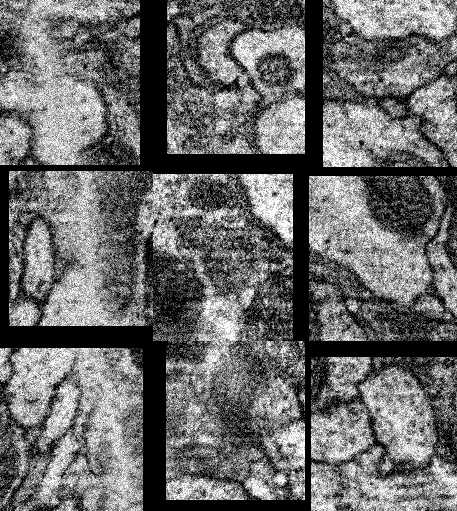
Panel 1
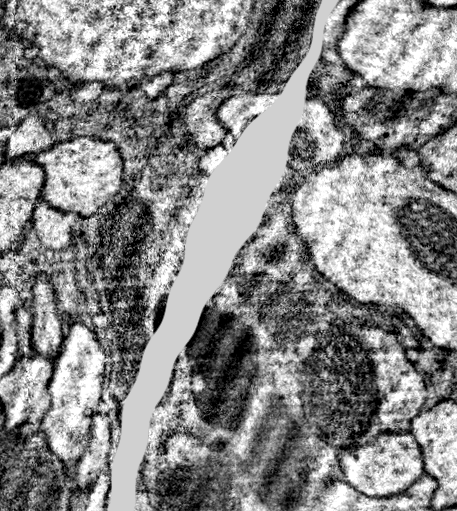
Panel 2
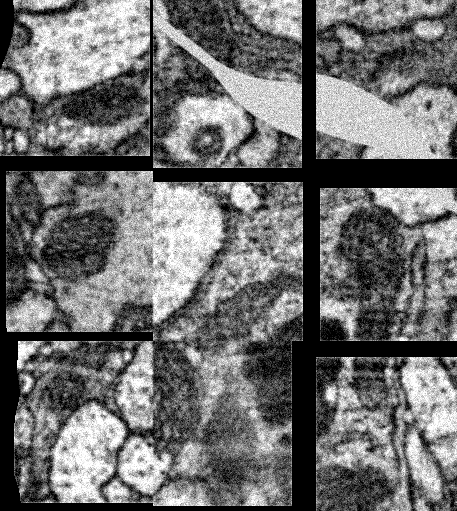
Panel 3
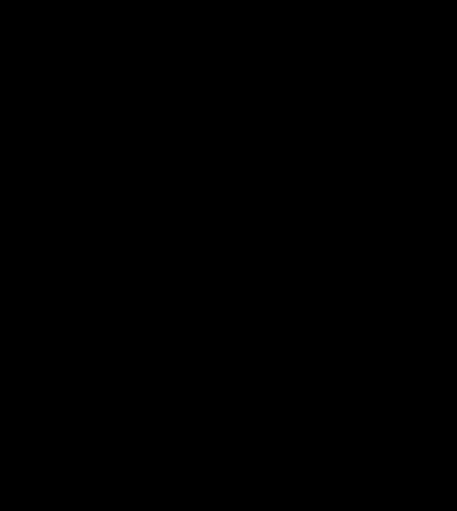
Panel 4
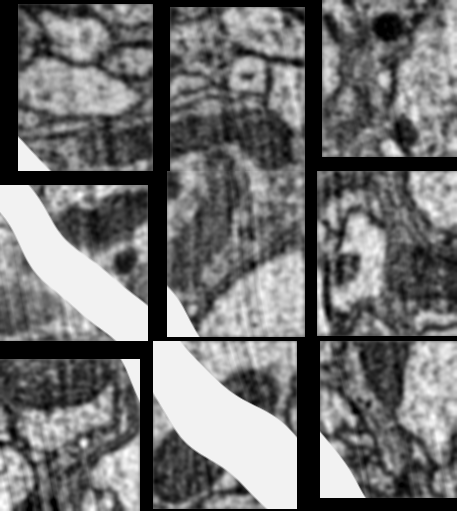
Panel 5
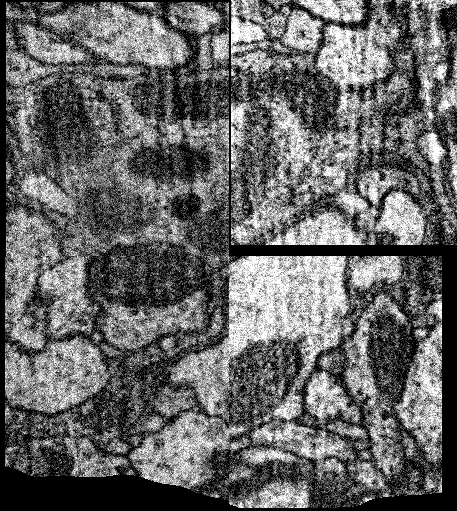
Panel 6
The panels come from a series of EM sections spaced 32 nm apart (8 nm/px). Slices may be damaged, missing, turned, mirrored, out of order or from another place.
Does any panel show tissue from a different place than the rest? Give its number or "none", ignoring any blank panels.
none

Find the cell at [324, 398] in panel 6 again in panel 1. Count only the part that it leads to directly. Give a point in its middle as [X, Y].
[445, 126]

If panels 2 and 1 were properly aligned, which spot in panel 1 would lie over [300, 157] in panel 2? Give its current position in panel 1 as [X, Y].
[268, 82]

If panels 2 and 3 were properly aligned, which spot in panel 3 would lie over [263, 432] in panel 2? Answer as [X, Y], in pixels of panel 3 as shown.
[239, 435]

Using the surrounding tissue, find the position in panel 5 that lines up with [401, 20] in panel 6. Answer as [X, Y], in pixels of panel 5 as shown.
[341, 32]

